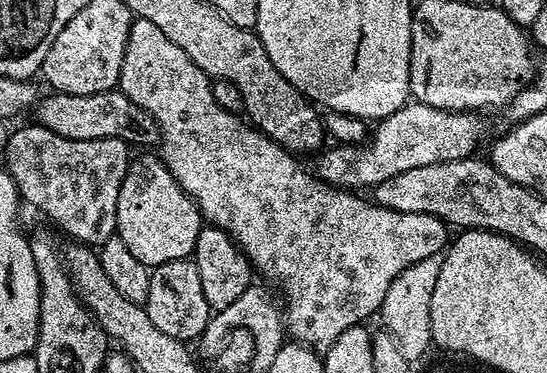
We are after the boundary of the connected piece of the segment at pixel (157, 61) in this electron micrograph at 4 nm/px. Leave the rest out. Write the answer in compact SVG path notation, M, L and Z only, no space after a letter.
M138 18L133 20L131 33L127 37L127 49L123 53L123 69L121 70L119 89L131 101L135 101L135 105L139 105L144 111L149 111L151 117L157 122L159 148L161 147L159 157L167 165L171 177L175 177L175 181L179 181L183 190L192 197L194 205L201 211L202 220L206 224L226 231L233 238L234 243L241 248L241 252L248 257L249 262L253 264L254 272L261 274L262 271L271 282L281 286L282 293L289 298L286 303L283 303L283 318L288 338L298 343L304 343L318 353L329 351L331 345L335 345L335 337L339 337L339 333L343 333L343 329L358 326L362 321L369 321L365 319L371 318L372 315L376 316L383 305L383 297L387 297L387 289L391 289L391 281L395 281L395 277L399 277L399 273L403 269L415 265L415 261L423 261L432 255L441 255L450 242L450 228L445 220L438 219L435 215L403 213L395 209L380 207L379 204L368 198L360 199L357 196L360 194L354 193L352 190L338 189L331 186L330 183L324 183L312 170L304 171L300 161L297 160L300 158L296 154L280 147L275 140L269 139L262 131L258 131L256 127L246 122L240 114L223 109L223 105L219 105L219 101L215 101L215 93L209 76L205 75L203 69L199 69L199 65L195 65L195 61L191 61L191 57L187 57L187 53L183 53L183 49L179 49L179 45L175 45L175 41L167 38L151 21Z

